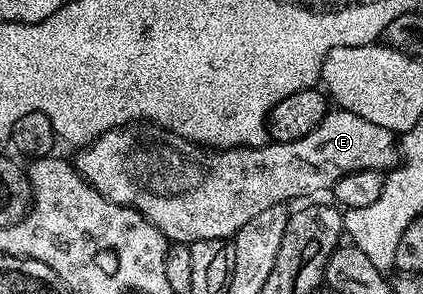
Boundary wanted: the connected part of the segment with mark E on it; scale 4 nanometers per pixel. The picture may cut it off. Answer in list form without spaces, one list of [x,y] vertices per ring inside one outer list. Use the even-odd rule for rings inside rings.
[[[339,109],[329,110],[324,116],[324,120],[314,128],[310,133],[306,133],[306,137],[302,137],[298,141],[286,141],[285,143],[265,142],[263,147],[229,147],[227,149],[205,149],[199,147],[196,143],[191,143],[188,139],[178,137],[174,132],[168,131],[165,127],[158,127],[155,123],[146,123],[137,121],[135,123],[127,123],[124,127],[115,127],[106,133],[102,133],[102,137],[98,137],[93,141],[75,152],[74,166],[79,171],[80,176],[87,181],[94,190],[102,192],[110,201],[114,201],[123,207],[135,207],[137,211],[141,211],[153,225],[158,228],[172,243],[194,244],[200,239],[222,239],[231,240],[238,233],[238,229],[242,229],[242,225],[246,225],[246,221],[250,221],[250,217],[258,217],[258,213],[262,213],[262,209],[270,209],[275,203],[287,204],[288,199],[300,199],[303,195],[312,195],[315,191],[327,192],[340,178],[351,171],[361,171],[362,169],[370,169],[371,171],[387,172],[393,166],[392,151],[394,155],[394,143],[392,147],[393,132],[382,129],[382,125],[374,125],[374,121],[366,121],[366,117],[358,117],[358,113],[350,113]]]

